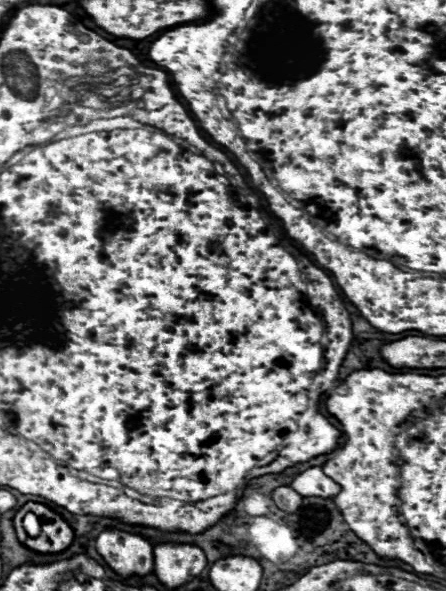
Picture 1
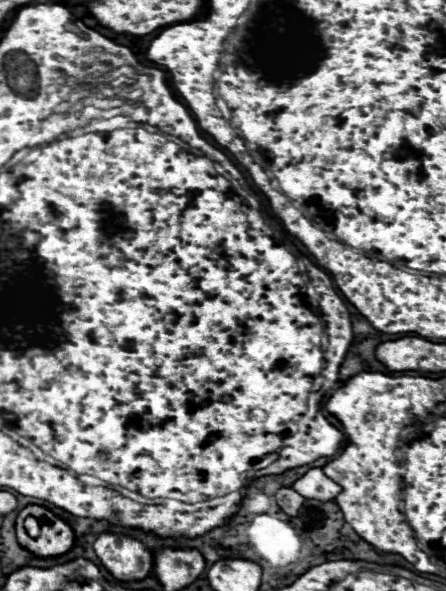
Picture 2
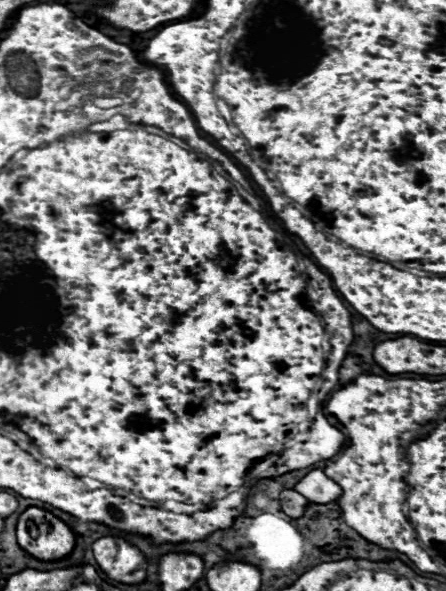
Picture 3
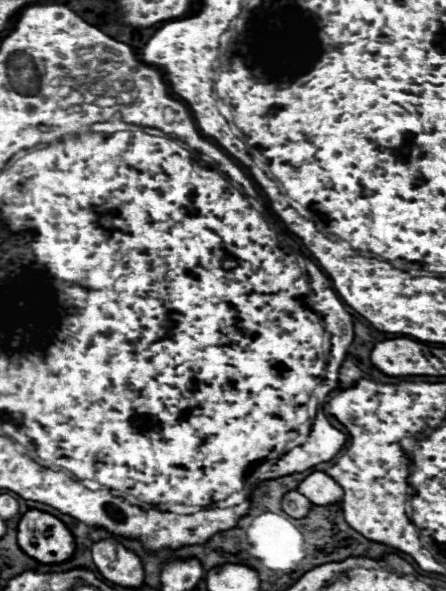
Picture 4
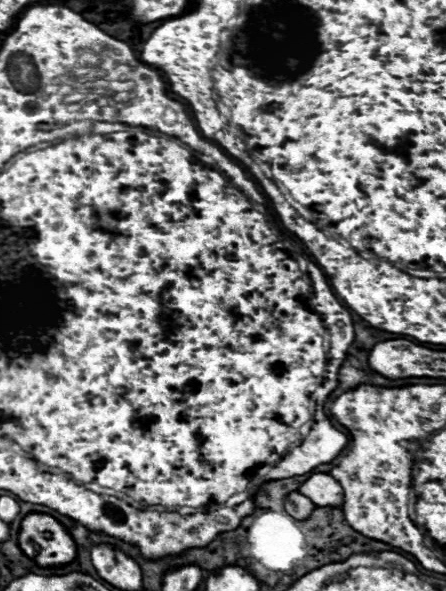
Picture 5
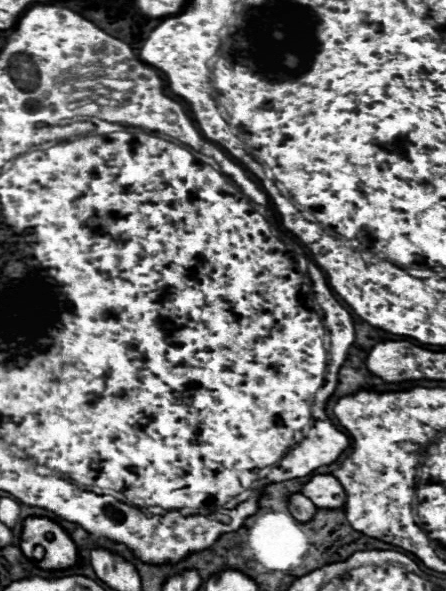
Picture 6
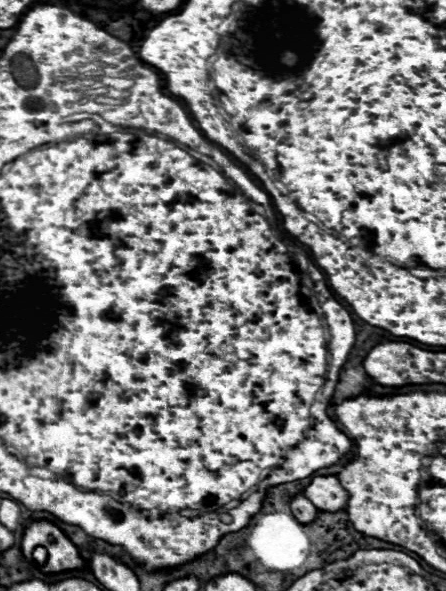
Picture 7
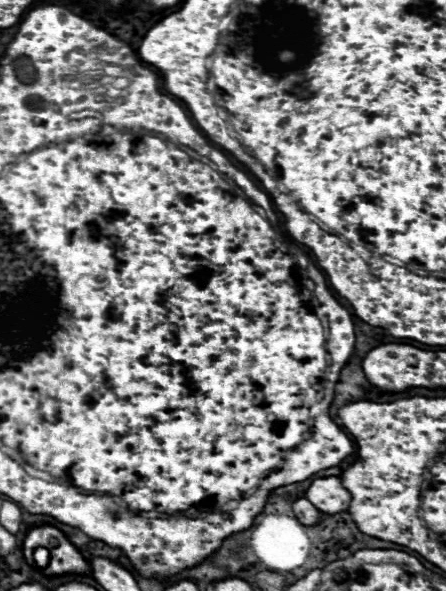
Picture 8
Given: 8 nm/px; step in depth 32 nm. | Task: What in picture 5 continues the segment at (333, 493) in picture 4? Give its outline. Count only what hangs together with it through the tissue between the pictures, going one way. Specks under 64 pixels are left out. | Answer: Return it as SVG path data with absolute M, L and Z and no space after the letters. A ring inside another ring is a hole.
M316 472L298 490L316 506L340 506L344 502L344 490L330 474Z

